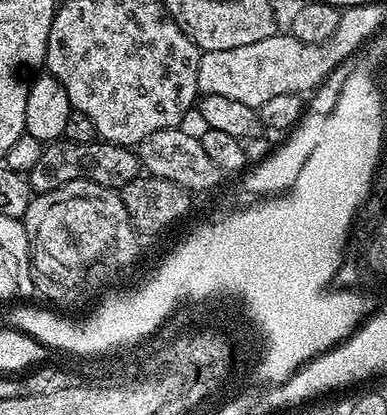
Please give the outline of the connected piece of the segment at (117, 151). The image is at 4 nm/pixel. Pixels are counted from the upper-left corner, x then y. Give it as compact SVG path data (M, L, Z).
M58 140L50 142L42 149L35 168L27 172L29 189L33 194L51 192L55 188L63 188L63 184L71 184L71 180L91 180L108 190L120 191L131 184L142 173L141 159L128 146L120 146L114 142L67 142Z

